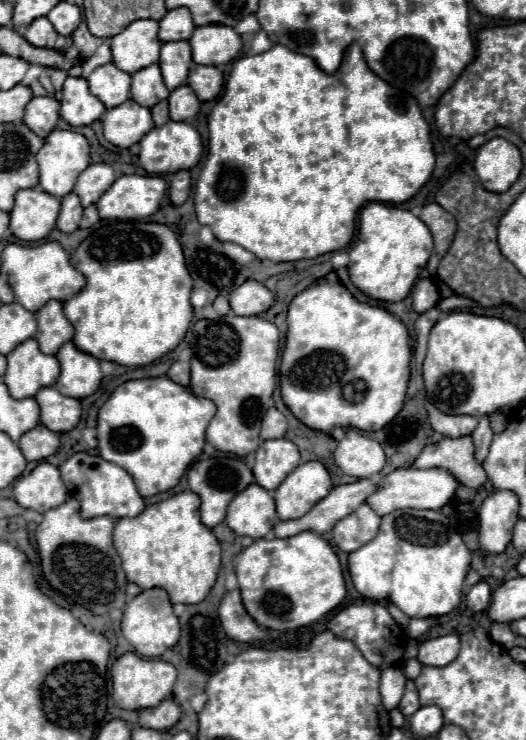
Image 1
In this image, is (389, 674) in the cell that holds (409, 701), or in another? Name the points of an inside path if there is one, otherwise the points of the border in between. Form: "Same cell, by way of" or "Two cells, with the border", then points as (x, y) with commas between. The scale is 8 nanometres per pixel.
Two cells, with the border (398, 707), (400, 700), (402, 699), (404, 693), (404, 686), (406, 685), (407, 680)

